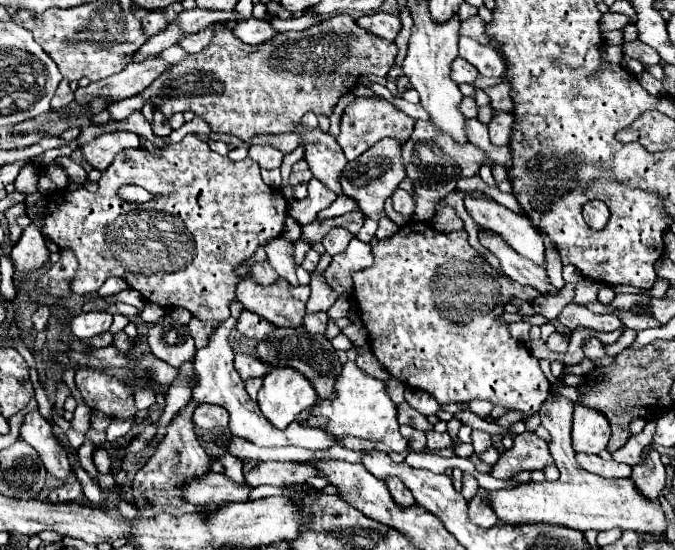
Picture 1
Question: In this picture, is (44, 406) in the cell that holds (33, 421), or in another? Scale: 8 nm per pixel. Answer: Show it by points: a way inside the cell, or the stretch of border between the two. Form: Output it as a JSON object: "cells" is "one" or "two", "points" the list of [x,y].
{"cells":"two","points":[[38,410],[45,419],[51,422],[54,437],[59,440],[62,439]]}

